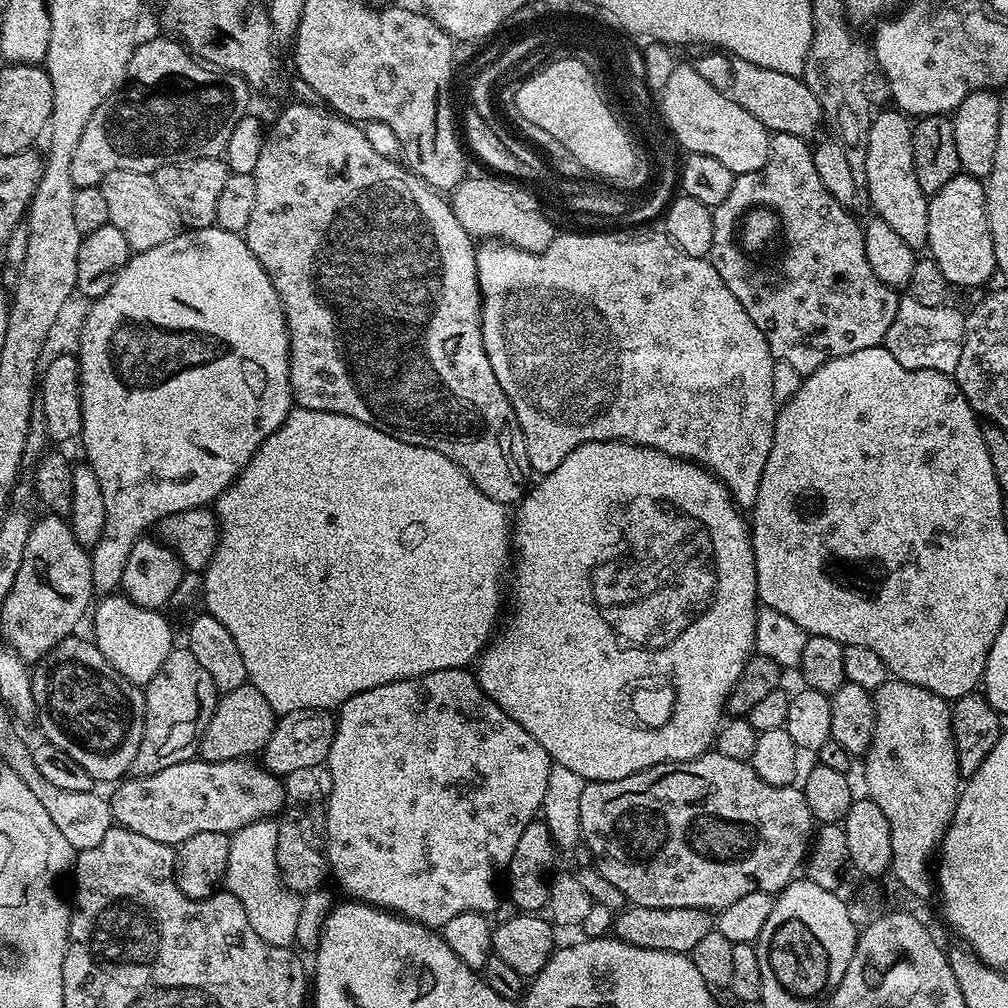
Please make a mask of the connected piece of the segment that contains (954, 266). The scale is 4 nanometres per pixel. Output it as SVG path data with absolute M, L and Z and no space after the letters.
M961 174L950 178L942 190L931 193L928 202L928 242L927 251L930 259L938 262L938 270L948 280L949 285L960 288L976 288L979 284L987 285L991 275L998 269L998 261L994 254L994 242L988 225L988 198L986 188L977 177Z

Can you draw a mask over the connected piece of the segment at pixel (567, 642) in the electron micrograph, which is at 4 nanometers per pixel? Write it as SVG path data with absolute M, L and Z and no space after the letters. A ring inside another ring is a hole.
M595 440L578 446L566 458L562 458L554 470L543 473L540 480L524 493L514 512L512 548L514 563L510 568L512 580L512 613L503 621L502 627L488 641L488 647L480 653L474 664L474 675L480 689L491 698L546 754L553 764L574 770L586 782L594 780L617 780L635 772L653 768L655 764L673 764L679 760L693 760L713 747L717 731L726 712L728 696L739 680L749 656L756 647L756 571L754 570L754 550L749 525L742 517L728 492L728 487L712 475L707 468L666 454L645 444L629 444L626 440ZM504 628L504 629L503 629ZM658 670L667 675L677 673L682 686L692 691L692 716L674 718L670 730L663 726L661 732L652 734L660 744L630 744L630 732L625 732L616 716L616 704L620 691L627 683L645 672ZM721 715L721 716L720 716ZM634 748L652 752L630 752Z

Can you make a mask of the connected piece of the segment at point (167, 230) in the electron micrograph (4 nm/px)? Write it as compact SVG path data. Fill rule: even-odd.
M110 170L110 174L101 178L98 187L106 198L109 224L122 230L122 238L126 238L133 253L154 250L154 246L170 242L170 238L182 230L180 214L170 202L166 202L166 198L162 198L155 175L134 170Z

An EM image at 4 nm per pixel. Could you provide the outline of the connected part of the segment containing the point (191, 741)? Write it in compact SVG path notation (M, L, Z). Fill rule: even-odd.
M186 646L173 647L166 662L162 662L162 670L154 674L143 694L142 742L131 767L136 776L158 774L158 770L166 770L166 766L178 766L178 762L193 759L198 752L200 735L206 730L206 722L210 722L218 699L210 674L206 674L198 658L194 658Z

